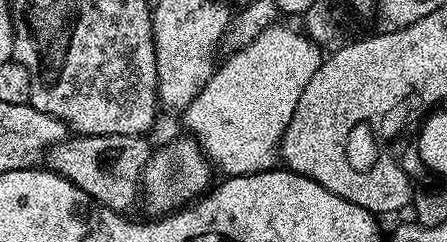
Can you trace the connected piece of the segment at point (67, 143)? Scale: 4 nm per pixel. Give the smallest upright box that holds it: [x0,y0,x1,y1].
[46,135,150,211]

